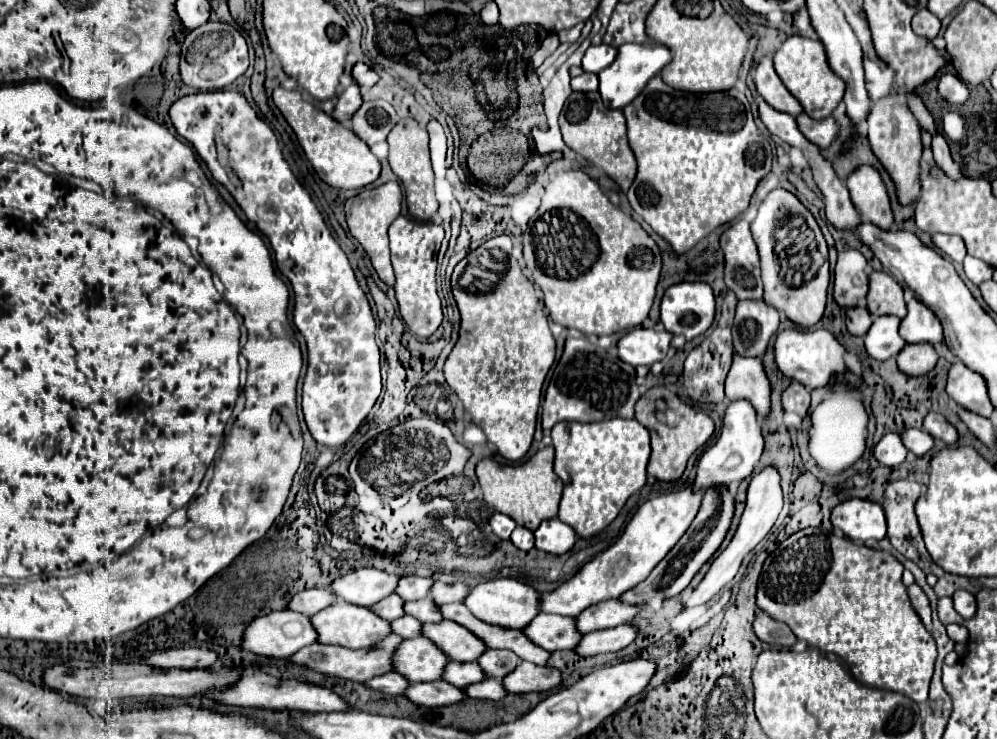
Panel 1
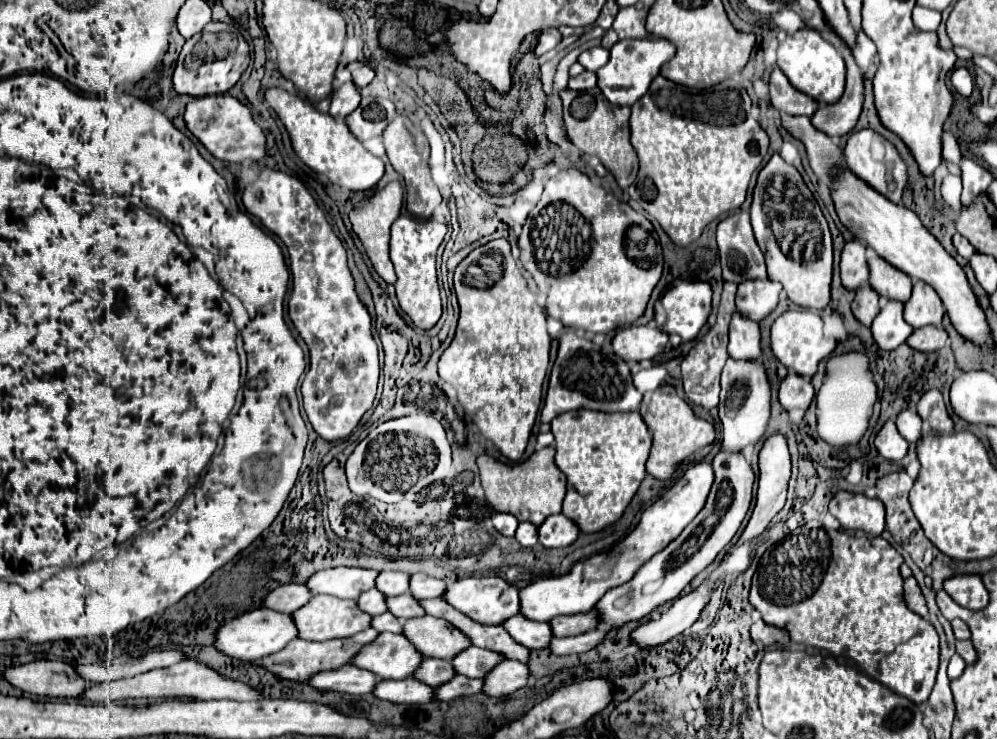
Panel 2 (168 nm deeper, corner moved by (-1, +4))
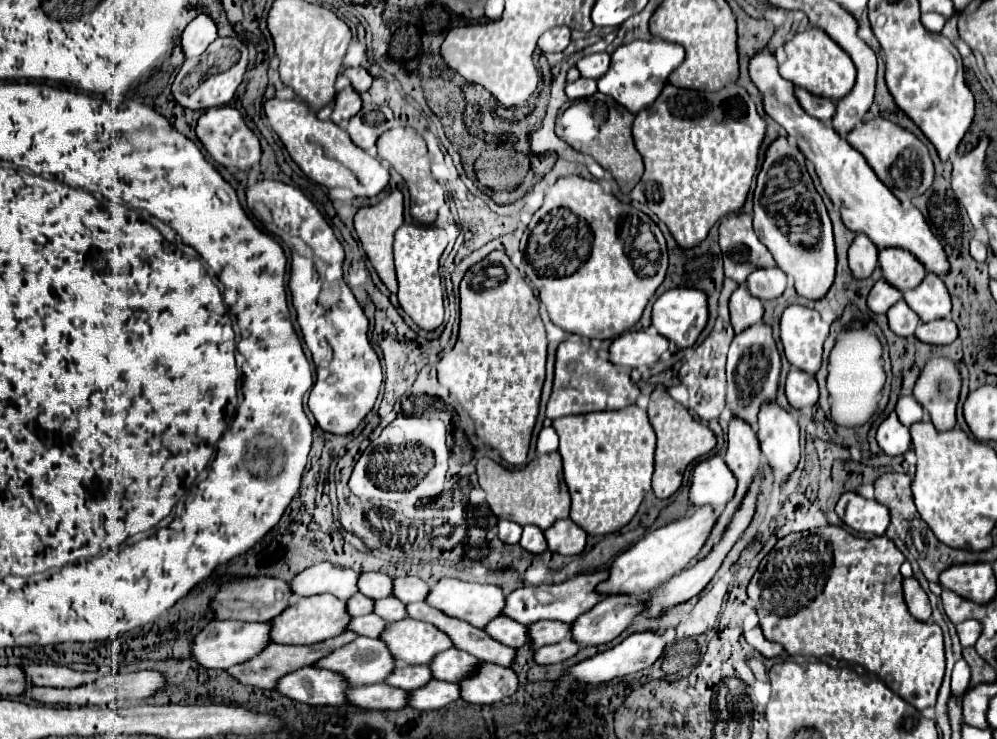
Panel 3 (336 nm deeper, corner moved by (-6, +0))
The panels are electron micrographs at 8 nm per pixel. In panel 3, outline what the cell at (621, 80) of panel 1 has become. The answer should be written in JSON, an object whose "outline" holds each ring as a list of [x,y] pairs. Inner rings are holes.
{"outline":[[[648,40],[648,42],[632,42],[630,46],[620,46],[612,54],[610,70],[598,80],[598,90],[606,96],[612,96],[618,104],[628,108],[632,114],[638,114],[644,108],[650,108],[654,100],[660,96],[662,88],[668,82],[668,76],[674,68],[678,68],[684,60],[684,48],[680,44],[672,44],[666,40]]]}

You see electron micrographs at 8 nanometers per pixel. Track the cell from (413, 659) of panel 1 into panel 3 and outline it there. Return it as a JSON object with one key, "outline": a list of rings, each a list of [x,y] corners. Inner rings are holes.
{"outline":[[[356,638],[354,642],[330,652],[316,668],[326,668],[350,682],[350,686],[376,684],[394,670],[396,660],[388,652],[386,644],[378,638]]]}

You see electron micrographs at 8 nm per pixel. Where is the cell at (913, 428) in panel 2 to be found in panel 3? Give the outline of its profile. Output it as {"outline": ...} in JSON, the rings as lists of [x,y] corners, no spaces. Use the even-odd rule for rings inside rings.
{"outline":[[[900,396],[896,402],[896,414],[904,426],[912,426],[922,420],[922,406],[914,400],[914,396]]]}

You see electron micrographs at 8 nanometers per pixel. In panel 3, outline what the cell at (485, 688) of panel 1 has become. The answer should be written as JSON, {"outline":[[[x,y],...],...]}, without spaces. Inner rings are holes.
{"outline":[[[432,680],[426,686],[410,692],[408,706],[416,708],[416,710],[438,710],[438,708],[444,708],[444,706],[456,702],[460,698],[458,692],[460,692],[458,684]]]}

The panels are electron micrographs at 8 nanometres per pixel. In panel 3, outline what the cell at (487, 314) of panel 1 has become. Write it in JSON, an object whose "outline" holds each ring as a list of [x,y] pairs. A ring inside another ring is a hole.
{"outline":[[[496,250],[474,264],[460,282],[460,332],[456,346],[438,362],[438,382],[448,386],[476,426],[476,436],[496,448],[508,464],[524,464],[532,428],[538,416],[546,366],[546,330],[538,314],[538,300],[510,258]]]}

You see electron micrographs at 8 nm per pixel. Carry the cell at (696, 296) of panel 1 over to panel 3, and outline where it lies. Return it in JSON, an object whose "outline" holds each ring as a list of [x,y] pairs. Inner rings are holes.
{"outline":[[[672,288],[672,290],[664,292],[662,296],[658,296],[658,300],[654,302],[654,306],[652,306],[652,326],[658,330],[658,334],[662,334],[670,342],[674,342],[678,348],[690,348],[690,346],[696,344],[700,332],[706,326],[706,320],[708,320],[706,300],[708,298],[702,290]]]}

